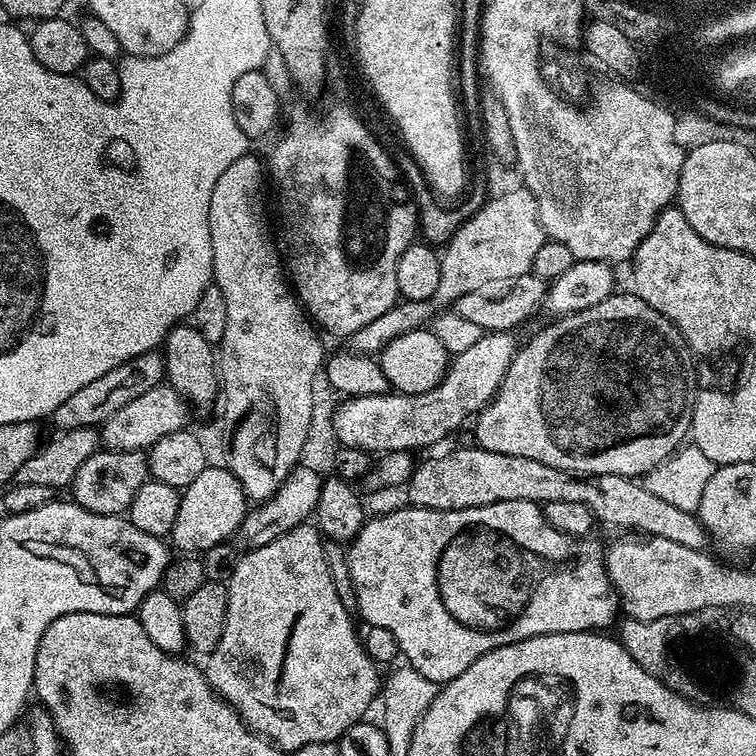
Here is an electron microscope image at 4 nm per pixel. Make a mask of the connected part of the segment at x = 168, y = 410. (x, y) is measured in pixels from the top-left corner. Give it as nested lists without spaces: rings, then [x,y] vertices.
[[[162,382],[154,386],[154,390],[146,390],[146,394],[134,398],[134,402],[126,402],[122,410],[114,410],[114,414],[110,414],[110,418],[99,425],[98,431],[105,449],[114,452],[144,452],[152,448],[158,438],[185,431],[189,427],[188,412],[190,413],[188,401],[171,384]]]

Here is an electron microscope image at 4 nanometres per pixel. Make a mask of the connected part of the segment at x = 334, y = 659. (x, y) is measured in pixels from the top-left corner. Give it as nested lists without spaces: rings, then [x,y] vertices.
[[[308,522],[302,523],[294,530],[274,538],[274,542],[266,542],[266,546],[258,546],[243,553],[239,559],[235,561],[226,580],[228,605],[226,606],[226,622],[222,630],[222,638],[218,638],[218,646],[214,646],[214,650],[207,653],[208,665],[203,665],[202,668],[208,684],[239,712],[252,731],[259,732],[261,736],[265,736],[267,740],[271,740],[272,743],[284,749],[285,753],[294,754],[299,748],[310,742],[339,741],[340,735],[346,730],[350,730],[350,726],[361,723],[367,717],[364,715],[367,714],[368,707],[377,703],[382,687],[382,672],[366,654],[361,633],[359,631],[356,633],[356,628],[352,625],[353,613],[348,612],[346,606],[342,606],[342,601],[338,598],[338,590],[334,590],[334,582],[331,580],[330,570],[326,566],[320,529]]]

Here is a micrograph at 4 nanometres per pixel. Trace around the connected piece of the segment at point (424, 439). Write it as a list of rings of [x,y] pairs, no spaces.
[[[484,332],[474,346],[462,350],[449,363],[448,371],[438,382],[436,388],[426,390],[422,394],[397,394],[389,390],[384,394],[373,396],[349,396],[341,399],[336,413],[332,416],[332,432],[340,439],[345,448],[361,448],[369,454],[383,454],[394,451],[412,452],[414,448],[428,448],[439,440],[447,438],[451,432],[456,432],[464,424],[464,419],[475,417],[492,401],[500,383],[506,378],[506,370],[516,356],[518,340],[512,332]]]

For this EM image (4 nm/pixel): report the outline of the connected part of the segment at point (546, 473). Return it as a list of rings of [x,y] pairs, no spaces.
[[[479,446],[472,448],[456,448],[445,456],[436,456],[433,460],[424,460],[415,465],[412,476],[406,483],[408,490],[407,503],[413,508],[429,508],[430,510],[462,510],[477,508],[494,502],[510,502],[511,500],[529,500],[541,506],[550,502],[582,502],[592,511],[600,524],[613,524],[616,528],[641,528],[649,537],[668,538],[679,545],[703,549],[709,543],[710,537],[700,525],[699,519],[686,510],[678,510],[678,506],[670,506],[658,498],[658,494],[650,494],[639,479],[630,476],[582,476],[563,472],[554,466],[546,466],[546,462],[534,462],[534,458],[518,458],[514,454],[494,454]]]

